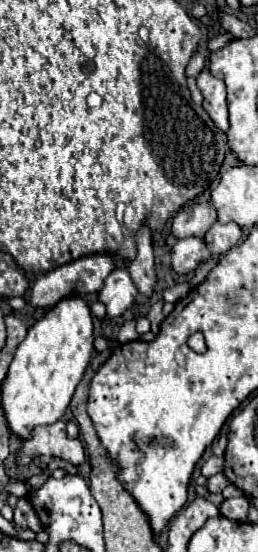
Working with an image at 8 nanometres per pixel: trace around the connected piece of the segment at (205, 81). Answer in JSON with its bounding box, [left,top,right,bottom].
[197,69,229,133]

